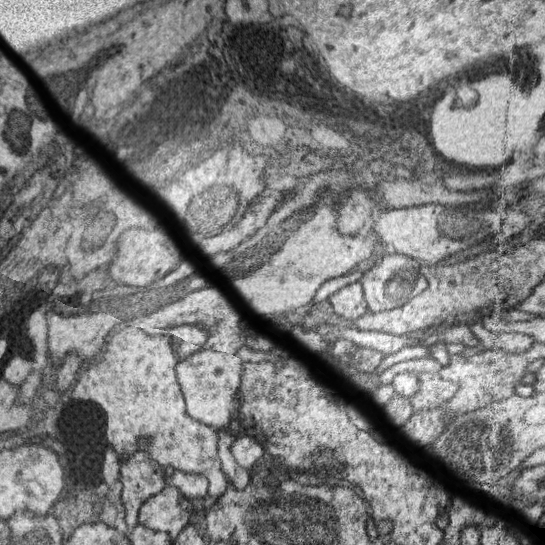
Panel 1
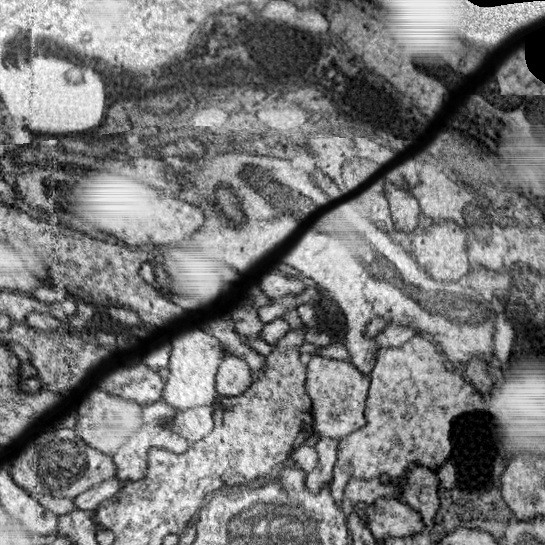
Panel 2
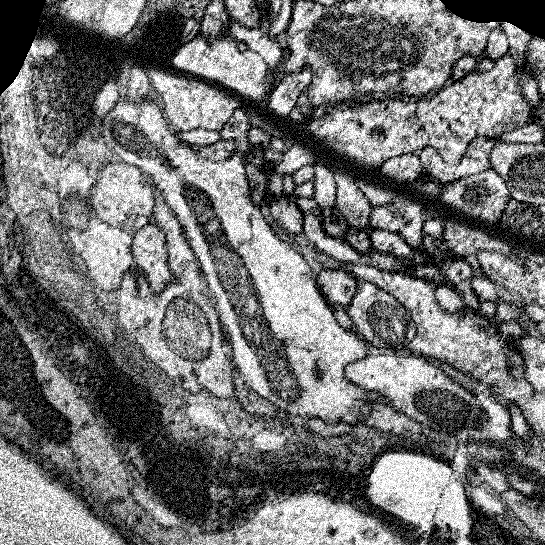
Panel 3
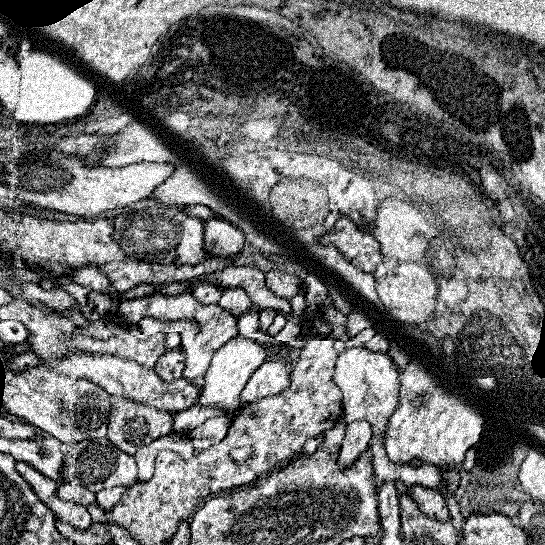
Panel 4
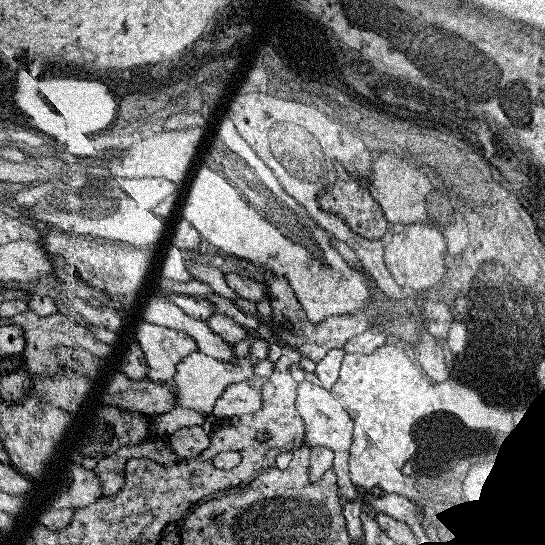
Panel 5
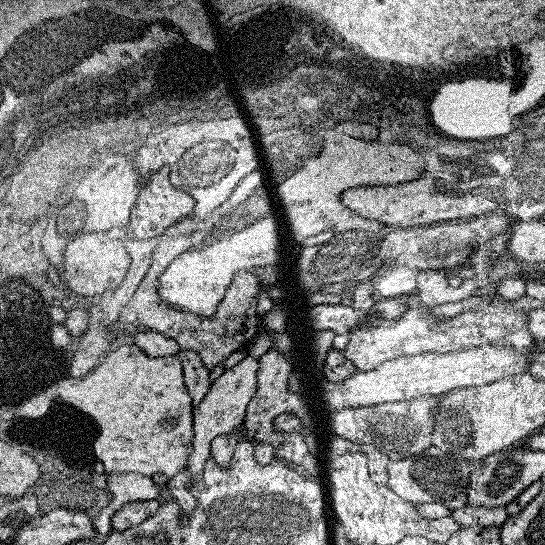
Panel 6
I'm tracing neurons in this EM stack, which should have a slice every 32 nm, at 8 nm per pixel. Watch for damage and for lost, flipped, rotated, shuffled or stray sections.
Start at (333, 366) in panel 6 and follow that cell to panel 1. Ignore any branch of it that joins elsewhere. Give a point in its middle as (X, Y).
(397, 412)

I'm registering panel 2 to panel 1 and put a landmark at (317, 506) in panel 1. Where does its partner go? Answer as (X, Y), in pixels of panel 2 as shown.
(243, 516)

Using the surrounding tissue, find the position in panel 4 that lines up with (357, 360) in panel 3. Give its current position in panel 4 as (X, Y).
(167, 180)

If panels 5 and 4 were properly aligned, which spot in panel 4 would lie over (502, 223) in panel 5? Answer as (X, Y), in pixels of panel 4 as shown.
(499, 274)

